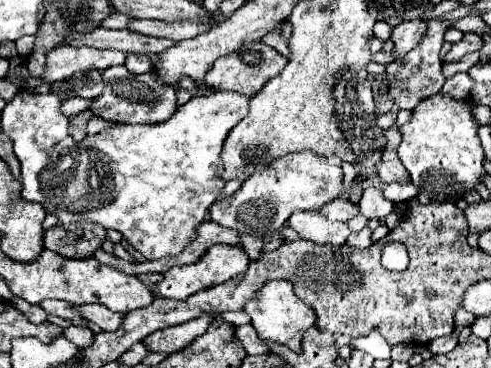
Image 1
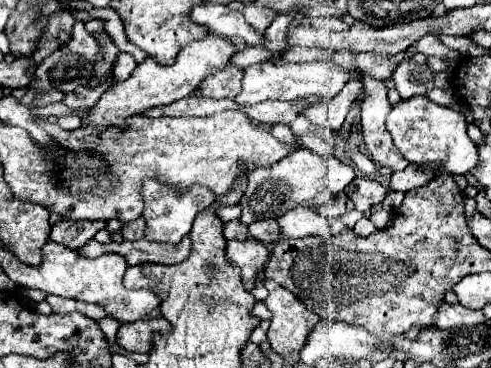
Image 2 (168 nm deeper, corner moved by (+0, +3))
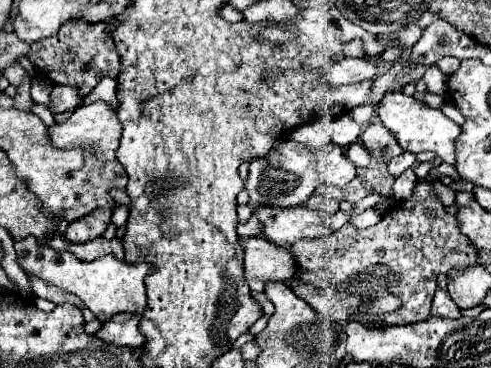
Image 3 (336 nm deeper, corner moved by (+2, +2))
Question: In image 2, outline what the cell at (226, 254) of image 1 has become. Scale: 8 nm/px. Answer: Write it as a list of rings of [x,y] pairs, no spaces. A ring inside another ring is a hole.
[[[248,238],[248,240],[230,240],[226,246],[226,256],[230,258],[230,262],[240,266],[242,284],[250,292],[254,290],[258,272],[266,268],[270,252],[262,242]]]

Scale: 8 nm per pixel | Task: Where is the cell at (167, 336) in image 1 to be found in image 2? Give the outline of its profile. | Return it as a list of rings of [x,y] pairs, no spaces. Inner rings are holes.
[[[152,316],[152,318],[128,322],[128,324],[120,326],[120,330],[116,334],[116,342],[128,352],[150,352],[152,334],[156,330],[166,334],[170,330],[170,324],[162,316]]]

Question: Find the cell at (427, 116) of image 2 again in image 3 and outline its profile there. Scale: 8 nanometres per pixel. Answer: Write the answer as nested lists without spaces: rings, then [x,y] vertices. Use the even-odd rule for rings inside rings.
[[[398,91],[398,93],[386,93],[384,95],[384,99],[380,101],[380,107],[378,107],[378,117],[380,117],[382,125],[390,129],[390,133],[396,137],[398,145],[404,151],[410,151],[416,155],[424,153],[424,151],[432,151],[440,159],[444,159],[446,163],[450,163],[450,165],[456,163],[454,141],[462,129],[452,119],[448,119],[440,109],[430,109],[426,103]]]

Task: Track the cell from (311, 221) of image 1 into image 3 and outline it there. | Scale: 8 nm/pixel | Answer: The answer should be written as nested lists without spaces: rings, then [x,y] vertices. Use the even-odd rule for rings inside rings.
[[[304,205],[288,209],[262,207],[256,209],[256,215],[264,225],[264,237],[280,247],[288,247],[298,239],[324,237],[332,233],[332,229],[324,225],[324,219],[318,215],[318,211],[312,211]]]

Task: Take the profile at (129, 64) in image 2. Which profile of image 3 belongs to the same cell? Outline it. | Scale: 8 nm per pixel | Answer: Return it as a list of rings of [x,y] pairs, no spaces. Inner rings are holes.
[[[104,77],[98,85],[96,85],[96,89],[90,93],[90,95],[86,95],[84,97],[84,103],[92,103],[92,101],[106,101],[106,103],[110,103],[114,109],[118,107],[118,99],[116,99],[116,79],[112,79],[112,77]]]

